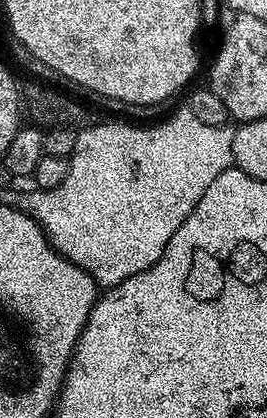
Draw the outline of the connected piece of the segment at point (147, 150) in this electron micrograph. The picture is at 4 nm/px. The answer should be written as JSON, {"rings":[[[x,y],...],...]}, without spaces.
{"rings":[[[190,111],[175,113],[164,121],[158,121],[135,123],[139,125],[107,121],[104,125],[96,123],[78,130],[65,183],[56,189],[23,193],[17,201],[18,208],[39,222],[51,240],[51,247],[86,271],[96,286],[119,285],[156,265],[165,247],[169,247],[169,239],[173,239],[173,235],[177,235],[177,227],[189,219],[209,183],[232,168],[233,132],[226,124],[210,126],[201,123]]]}

